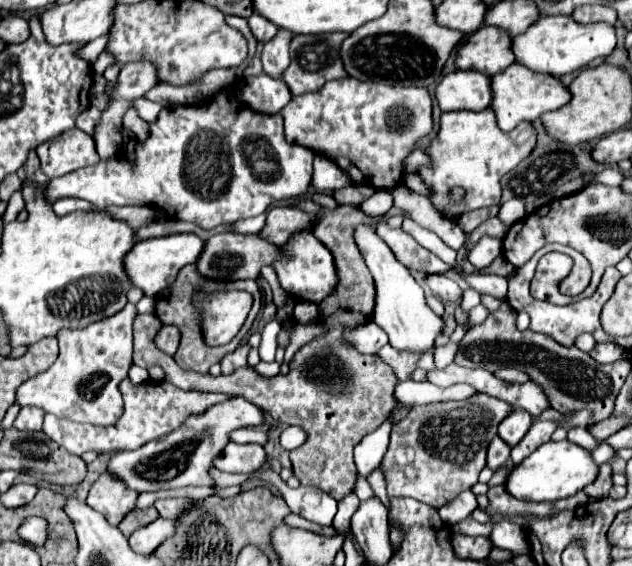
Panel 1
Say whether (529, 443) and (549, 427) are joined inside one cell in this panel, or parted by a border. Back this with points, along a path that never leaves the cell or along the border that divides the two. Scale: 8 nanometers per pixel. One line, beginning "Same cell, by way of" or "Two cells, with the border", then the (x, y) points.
Same cell, by way of (539, 433)

